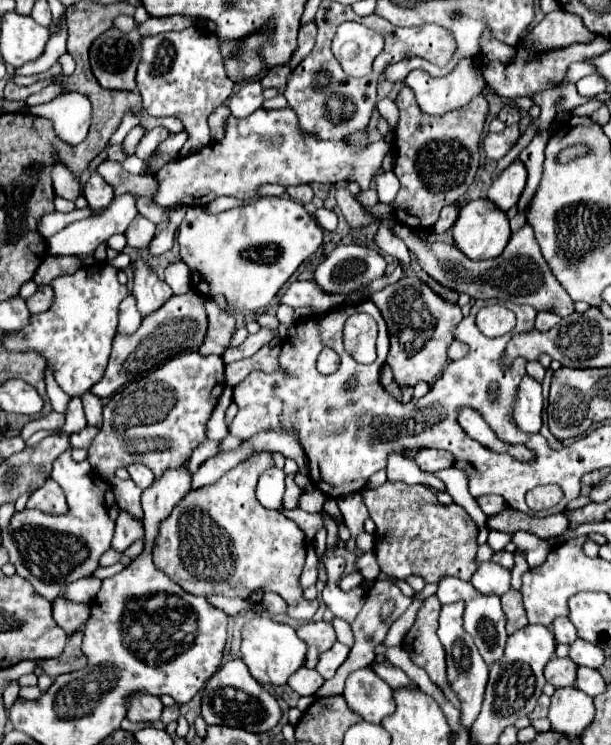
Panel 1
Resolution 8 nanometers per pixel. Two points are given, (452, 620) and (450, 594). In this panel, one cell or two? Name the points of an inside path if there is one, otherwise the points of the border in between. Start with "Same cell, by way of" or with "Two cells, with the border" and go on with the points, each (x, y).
Two cells, with the border (443, 604), (452, 604), (459, 601), (465, 603), (463, 612), (464, 631), (473, 637), (477, 650), (489, 666)

